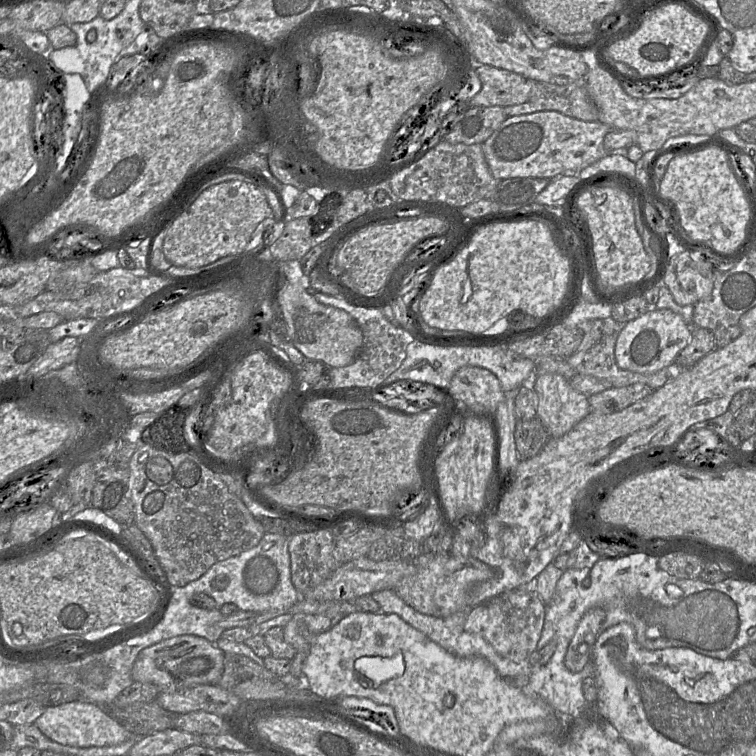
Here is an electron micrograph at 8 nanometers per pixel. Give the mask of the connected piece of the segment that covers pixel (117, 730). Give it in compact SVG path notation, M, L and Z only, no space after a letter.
M80 700L47 707L34 724L50 740L77 748L114 746L130 738L130 732L99 706Z

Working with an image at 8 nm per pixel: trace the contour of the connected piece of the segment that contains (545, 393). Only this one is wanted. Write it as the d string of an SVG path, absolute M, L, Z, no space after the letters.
M557 373L535 375L537 417L550 438L569 432L591 412L588 397L576 391L570 381Z

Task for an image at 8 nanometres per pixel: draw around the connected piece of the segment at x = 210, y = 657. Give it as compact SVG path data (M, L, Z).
M175 636L141 650L132 668L132 679L154 684L159 693L174 693L197 685L217 685L223 674L224 657L225 653L205 638Z

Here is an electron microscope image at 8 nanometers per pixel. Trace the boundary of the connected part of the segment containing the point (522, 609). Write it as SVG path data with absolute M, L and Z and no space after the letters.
M518 587L468 610L464 629L481 635L500 656L521 662L536 650L545 614L546 605L537 590L528 591L525 587Z

